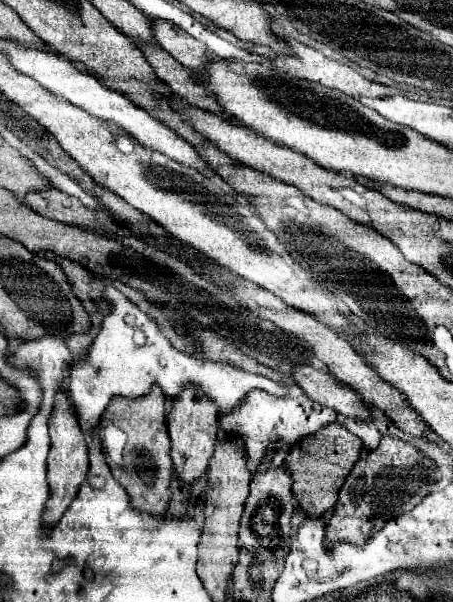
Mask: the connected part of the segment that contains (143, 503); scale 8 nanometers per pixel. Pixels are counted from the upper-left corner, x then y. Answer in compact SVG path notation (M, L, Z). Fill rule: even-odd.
M153 385L149 395L143 395L141 399L123 399L113 397L113 403L105 409L105 419L119 425L127 435L127 445L123 449L123 463L109 463L113 477L125 487L125 491L131 497L133 507L163 515L167 509L167 503L171 499L169 481L173 477L173 463L169 455L169 433L165 423L165 411L167 411L167 399L161 391L161 387Z

